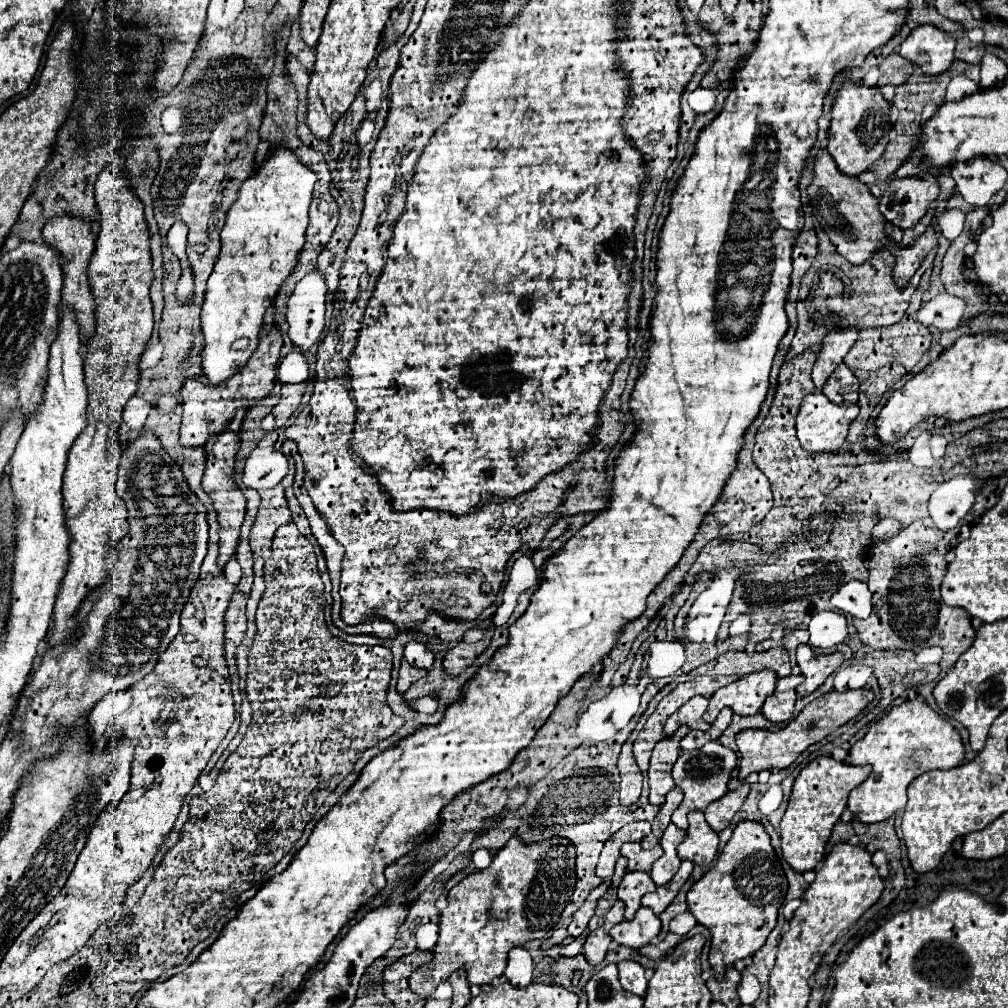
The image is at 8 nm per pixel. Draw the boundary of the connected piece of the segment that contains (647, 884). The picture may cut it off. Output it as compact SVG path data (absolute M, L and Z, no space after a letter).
M627 872L619 884L619 898L625 902L625 920L633 920L641 906L641 898L657 886L647 872Z

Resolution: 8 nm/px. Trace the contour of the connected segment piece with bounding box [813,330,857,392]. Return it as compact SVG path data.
M835 330L823 340L823 348L817 354L817 362L813 366L813 384L815 390L821 392L825 380L833 374L833 370L843 362L845 354L857 340L857 330Z

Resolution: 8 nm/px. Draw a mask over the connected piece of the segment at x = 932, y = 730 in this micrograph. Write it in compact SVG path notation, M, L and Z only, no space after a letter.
M907 700L899 706L893 706L881 720L869 726L869 732L851 746L849 764L863 766L869 764L873 772L869 778L851 790L847 808L863 822L875 824L891 818L897 810L905 808L907 786L913 778L929 770L949 770L963 762L963 742L953 724L941 718L925 702Z

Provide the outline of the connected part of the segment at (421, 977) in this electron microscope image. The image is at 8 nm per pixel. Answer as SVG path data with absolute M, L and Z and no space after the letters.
M513 836L493 856L489 868L467 874L449 890L447 908L441 912L441 930L433 948L433 962L411 972L409 988L429 998L435 986L459 968L469 972L469 984L491 984L503 974L507 952L513 946L523 946L529 940L551 934L577 882L575 858L571 840L551 838L537 844L523 844L519 836Z

